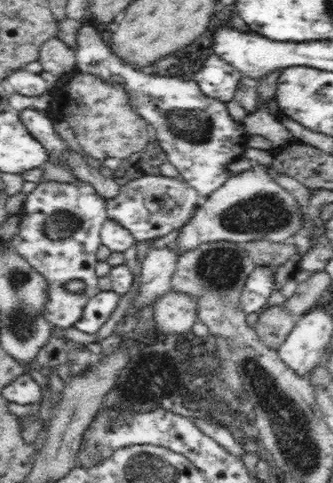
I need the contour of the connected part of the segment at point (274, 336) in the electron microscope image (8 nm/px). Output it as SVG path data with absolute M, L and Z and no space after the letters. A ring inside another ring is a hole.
M280 305L263 307L255 324L258 337L271 348L282 344L295 327L297 317Z

